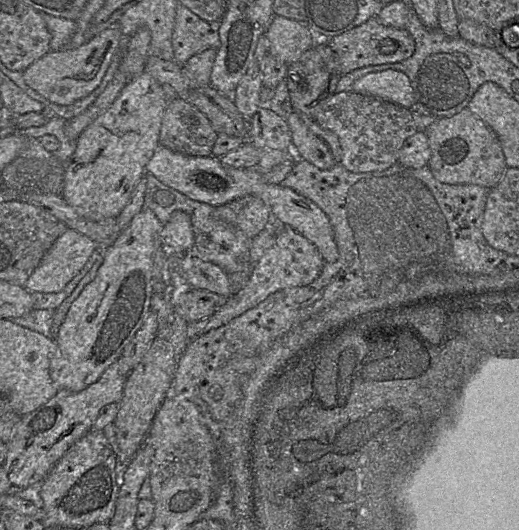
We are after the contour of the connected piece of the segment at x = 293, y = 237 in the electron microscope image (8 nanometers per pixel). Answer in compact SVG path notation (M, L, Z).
M284 227L277 235L275 244L252 266L249 279L244 287L239 292L232 294L223 307L210 317L188 324L186 334L189 342L213 329L226 325L232 319L257 306L272 293L310 284L319 276L323 265L324 261L320 253L309 240L293 229Z

